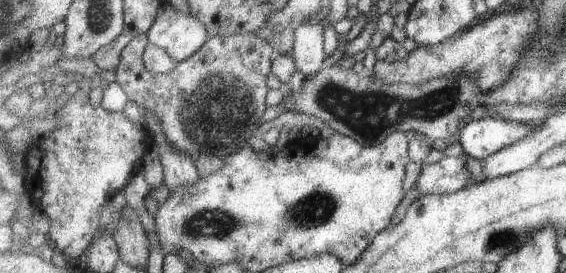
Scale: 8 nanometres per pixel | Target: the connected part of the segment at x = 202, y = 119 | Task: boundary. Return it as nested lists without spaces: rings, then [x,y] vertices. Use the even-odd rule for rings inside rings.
[[[254,32],[231,35],[215,35],[191,58],[180,63],[171,73],[152,73],[145,64],[144,52],[149,44],[147,35],[135,37],[122,54],[116,70],[116,82],[135,102],[142,112],[152,111],[162,122],[163,134],[167,140],[182,153],[191,155],[194,160],[205,158],[208,154],[225,160],[249,144],[249,138],[263,124],[263,114],[269,106],[267,98],[267,76],[271,74],[271,60],[275,58],[274,47],[267,39],[258,37]]]

